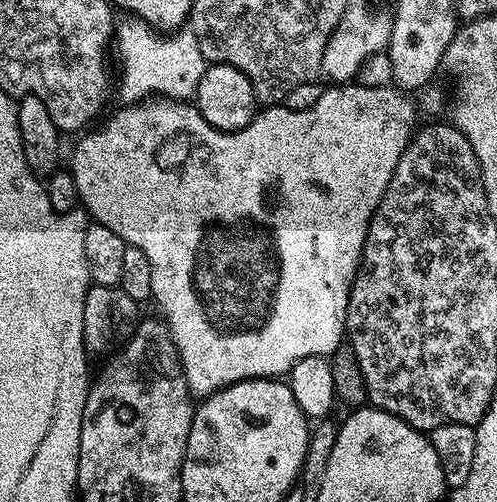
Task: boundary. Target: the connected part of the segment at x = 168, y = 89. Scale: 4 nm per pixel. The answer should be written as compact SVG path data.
M129 16L128 21L119 22L114 33L114 53L120 56L120 65L124 70L120 73L120 97L124 103L139 103L153 95L163 95L177 103L187 102L195 98L196 88L202 79L206 62L198 47L198 39L194 39L191 28L184 27L171 35L161 35L151 25L138 17Z

